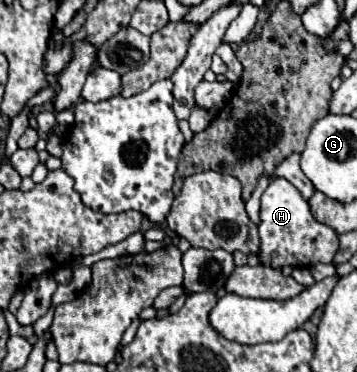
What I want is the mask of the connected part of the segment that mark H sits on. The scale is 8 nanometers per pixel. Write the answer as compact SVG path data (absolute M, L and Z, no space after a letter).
M275 177L261 195L261 223L259 229L259 261L271 267L313 267L315 263L333 263L335 253L339 251L339 237L333 227L319 223L309 209L307 199L293 187L287 179Z

